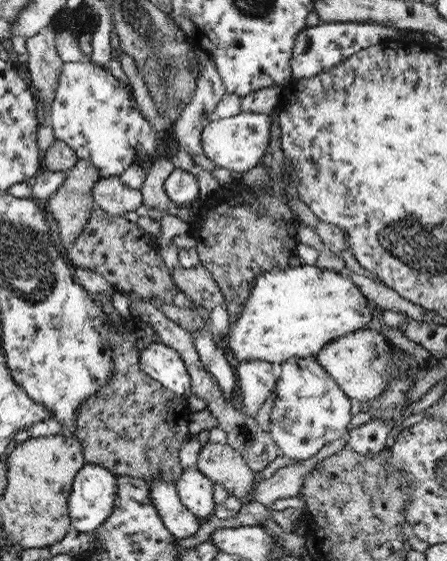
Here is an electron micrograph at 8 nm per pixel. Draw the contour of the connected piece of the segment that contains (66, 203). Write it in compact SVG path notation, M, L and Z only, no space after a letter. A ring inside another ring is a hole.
M78 159L65 173L64 180L55 194L41 203L45 211L55 219L57 235L61 238L63 245L72 244L84 228L92 208L95 207L93 197L91 197L91 188L99 178L98 169L91 162Z

